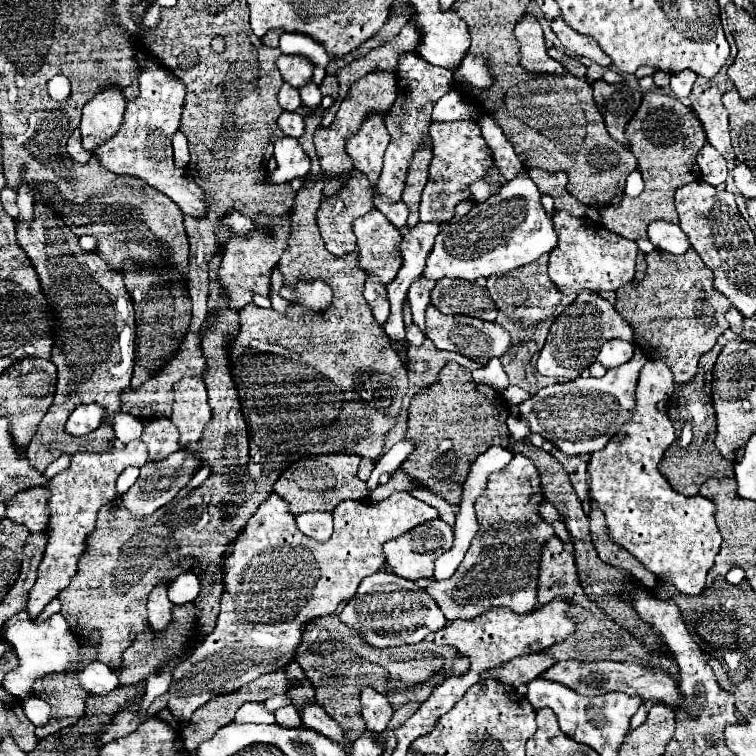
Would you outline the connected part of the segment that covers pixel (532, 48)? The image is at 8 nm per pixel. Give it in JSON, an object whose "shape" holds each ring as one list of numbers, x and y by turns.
{"shape":[[526,13,516,23,514,33,520,43,520,57,522,57,520,63,524,69,532,73,554,73,554,75,566,73,566,69,548,55,542,27,534,15]]}

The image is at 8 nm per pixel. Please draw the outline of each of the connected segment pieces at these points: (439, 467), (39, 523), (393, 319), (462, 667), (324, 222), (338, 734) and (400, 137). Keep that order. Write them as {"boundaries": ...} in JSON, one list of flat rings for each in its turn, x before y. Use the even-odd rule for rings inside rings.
{"boundaries":[[[448,363,442,369,436,385,412,397,406,439,414,441,416,451,402,463,402,469,416,477,426,489,440,493,448,503,458,505,462,497,462,485,468,477,474,457,482,455,494,445,504,447,508,443,508,417,510,407,502,395,488,385,476,385,470,371,458,363],[446,441,452,443,448,451,442,445]],[[46,487,26,489,20,491,10,499,10,505,6,507,8,519,14,523,26,525,32,533,46,529,46,501,50,501,50,491]],[[418,223,416,227,408,229,402,239,402,269,398,271,396,279,386,287,388,301,390,301,390,339,404,341,404,321,402,321,402,307,406,301,408,287,422,275,426,257,432,251,434,239,438,235,438,225]],[[460,657,460,661,448,663,448,669,444,671,442,677,448,677,448,675,464,675,468,671,468,667,470,667,470,661,466,657],[452,665,454,665,454,669,452,669]],[[354,169,350,175,350,181,336,195,324,197,320,203,320,209,316,213,316,225,320,229,320,235,324,239,326,249,330,253,334,253,336,257,342,257,342,255,348,255,350,251,354,251,356,249,356,237,352,231,352,223,356,217,366,215,372,207,374,207,372,205,372,187,368,183,368,177]],[[308,703,308,705,304,707,304,711,302,711,302,723,304,723,306,727,310,727,310,729,322,733,324,737,330,737,332,741,338,741,338,745,344,745,346,751,352,749,352,743,346,743,346,739,344,739,342,727,340,727,334,719,330,719,320,705]],[[414,51,400,53,398,71,396,71,398,97,396,97,394,105,388,109,388,113,384,115,388,133,392,135,392,141,384,153,384,169,378,179,378,193,386,201,398,201,402,197,402,191,406,187,410,159,420,149,420,145,426,143,428,147,432,147,432,141,428,135,428,127,432,123,430,113,432,113,432,107,438,103,438,99,452,89,452,83,454,83,454,75,448,69,440,69,440,67,426,63]]]}

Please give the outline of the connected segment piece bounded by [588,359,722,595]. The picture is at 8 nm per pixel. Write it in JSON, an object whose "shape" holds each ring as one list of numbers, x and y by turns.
{"shape":[[650,359,638,379,636,411,622,429,610,439,606,449,592,453,590,497,604,511,612,541,630,551,650,569,658,581,672,583,684,595,700,595,714,557,720,551,722,537,714,521,714,503,702,495,684,497,658,473,658,463,676,431,668,415,656,409,660,399,668,399,674,391,674,375,662,361]]}

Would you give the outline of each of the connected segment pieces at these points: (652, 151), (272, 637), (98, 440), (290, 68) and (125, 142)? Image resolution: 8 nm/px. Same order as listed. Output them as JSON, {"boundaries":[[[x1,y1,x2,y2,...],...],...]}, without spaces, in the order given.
{"boundaries":[[[646,93,638,113,626,127,626,137,630,141,630,151,638,159,638,169,642,173,646,187,640,197,632,199,626,195,620,207,604,207,600,209,600,215,604,229,634,241,648,237,648,223,656,219,678,223,674,193,678,187,700,179,696,155,706,145,706,131,700,119,694,115,694,111,680,103,676,97]],[[406,491,392,493,392,497,370,505,358,501,342,501,336,507,336,527,332,539,326,543,318,543,300,533,294,515,288,509,288,503,272,493,252,515,224,561,224,593,214,631,206,635,202,643,190,653,190,657,186,657,172,671,174,677,168,689,168,709,172,711,172,715,186,723,190,721,192,713,206,701,238,691,246,683,258,679,262,673,272,673,292,663,296,657,296,649,302,643,302,627,314,617,332,615,342,601,350,601,354,597,360,581,366,575,376,573,384,567,386,557,382,545,436,517,438,511,434,507,418,501]],[[34,203,34,221,30,225,18,223,16,233,18,245,26,251,40,277,48,303,58,313,58,331,52,347,52,363,58,367,56,395,26,449,30,465,44,471,61,453,101,453,112,449,116,437,108,425,84,437,70,437,64,433,64,423,72,409,82,403,100,403,110,413,120,411,120,393,130,385,134,371,134,349,120,349,118,339,124,327,134,329,134,307,124,287,124,275,114,271,102,257,94,257,90,263,64,263,64,257,78,257,86,251,80,249,78,237,50,207]],[[280,55,276,61,282,77,286,83,290,83,292,87,302,87,304,83,308,83,312,79,312,61,306,61,306,57,298,57,298,55]],[[138,49,138,63,142,65,142,71,138,75,140,95,128,101,124,121,118,133,110,141,106,141,106,145,96,149,96,157,108,171,116,175,130,175,144,179,150,187,170,197,184,215,206,217,208,201,204,189,198,187,194,179,186,179,184,171,178,169,172,159,172,135,180,127,180,113,186,95,184,85,146,49,144,51]]]}

